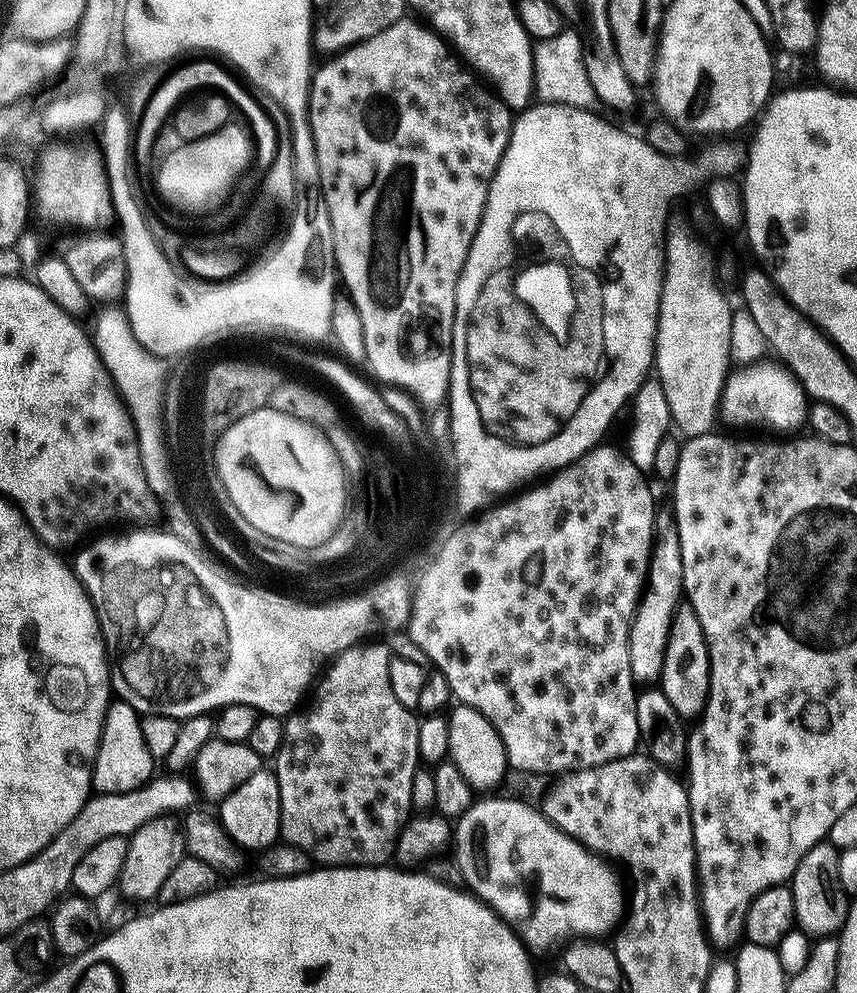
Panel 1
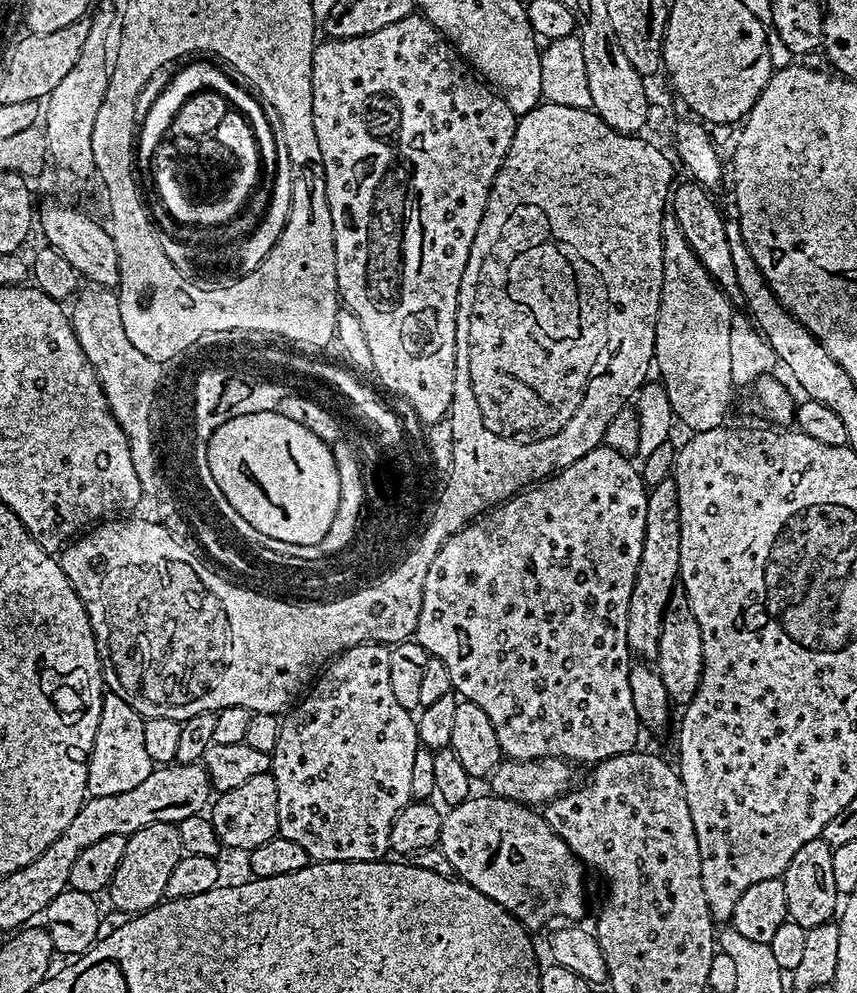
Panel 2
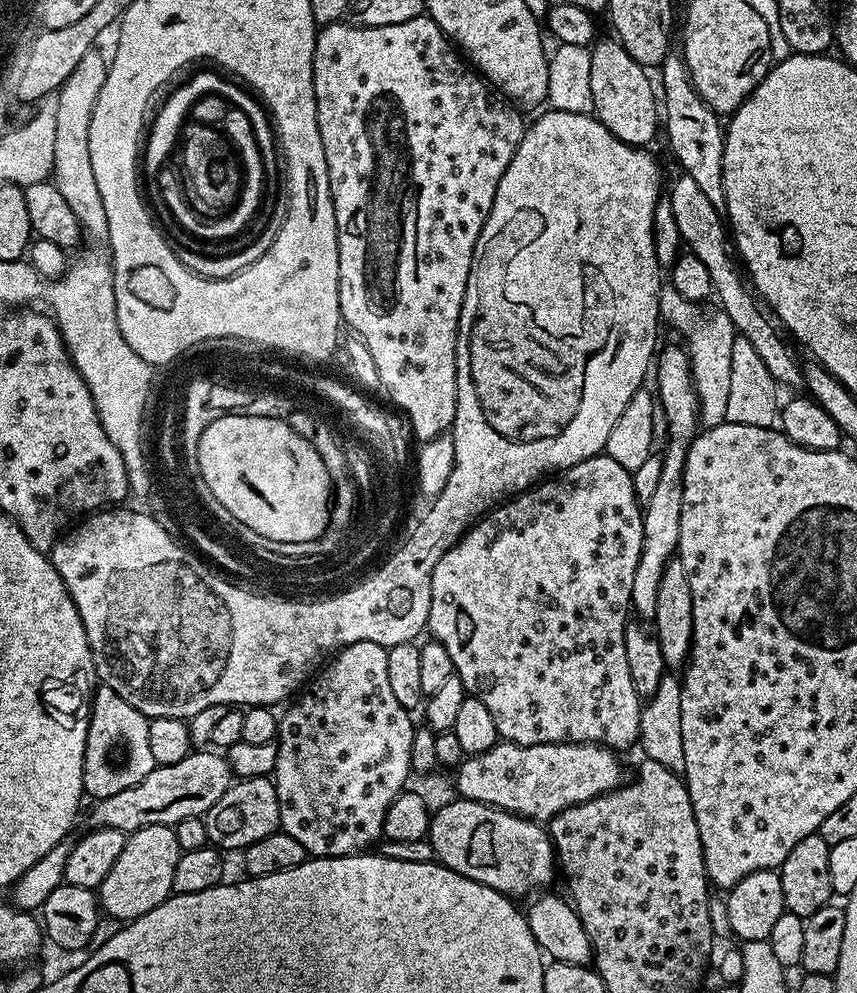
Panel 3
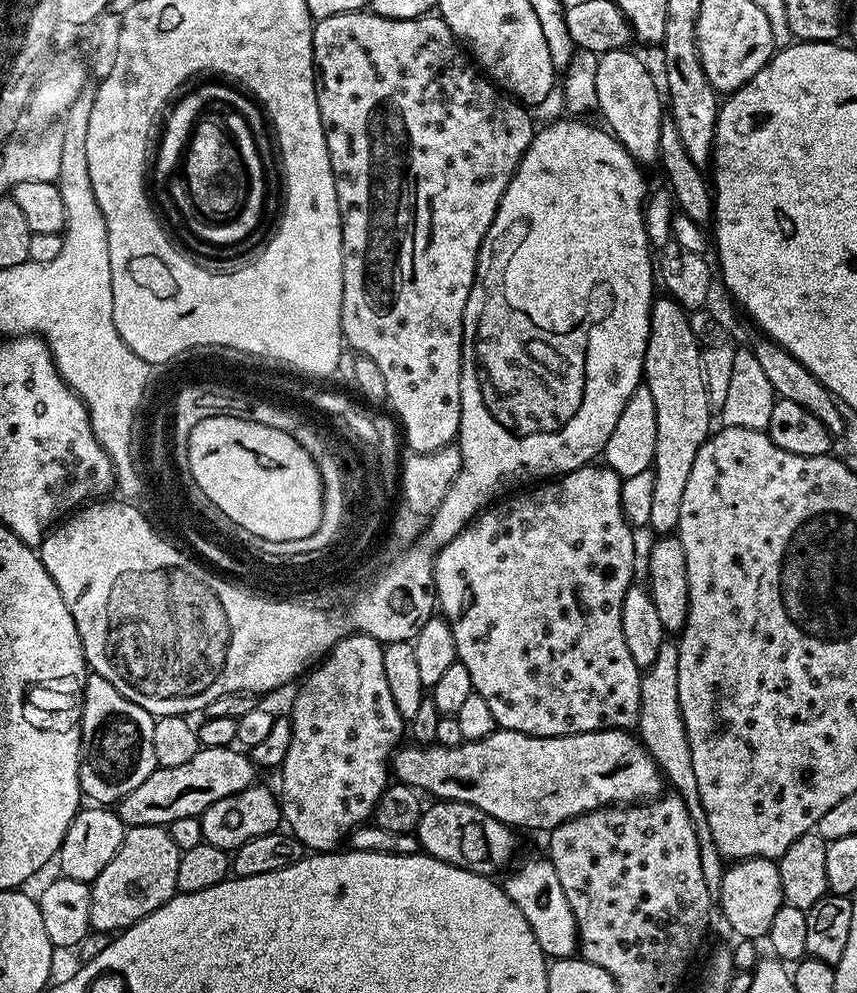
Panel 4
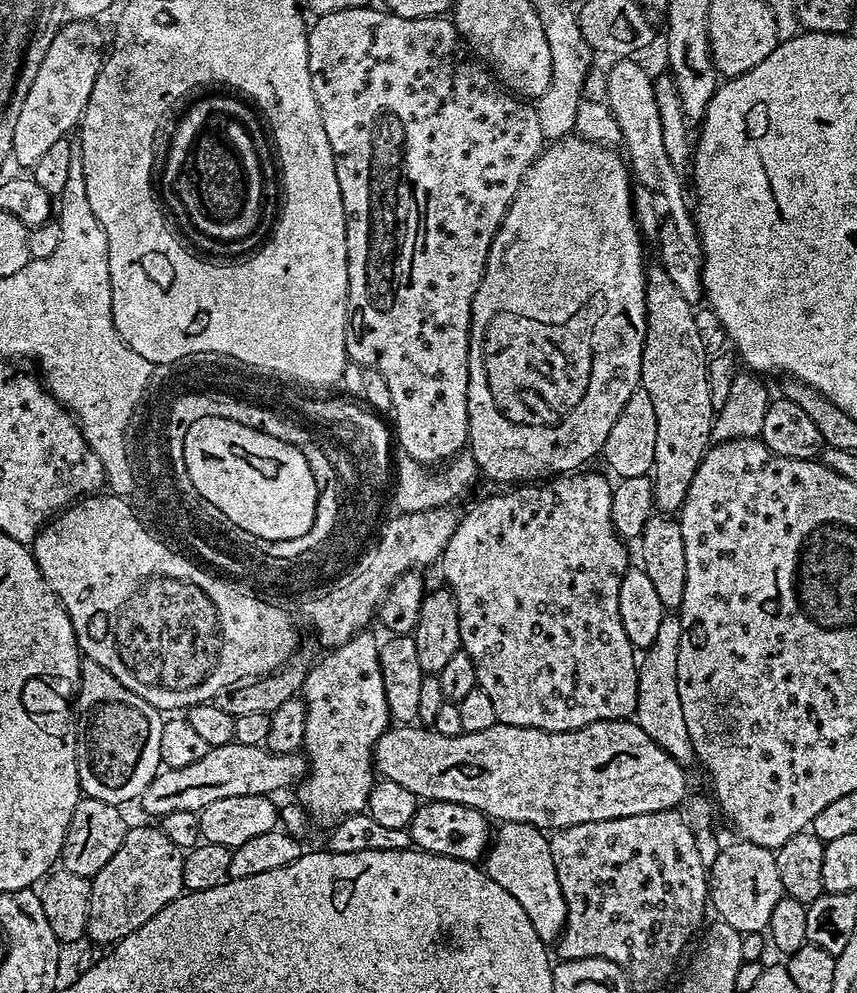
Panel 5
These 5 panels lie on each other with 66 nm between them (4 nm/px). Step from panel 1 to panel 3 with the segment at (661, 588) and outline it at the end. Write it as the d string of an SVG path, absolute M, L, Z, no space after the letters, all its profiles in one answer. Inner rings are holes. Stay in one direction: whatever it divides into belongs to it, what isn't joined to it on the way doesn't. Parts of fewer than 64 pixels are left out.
M679 343L668 344L659 349L654 360L654 376L656 372L655 395L658 406L665 412L667 424L666 439L668 445L660 456L662 474L658 477L658 486L654 495L646 501L642 508L642 554L638 558L638 570L634 570L634 590L631 607L644 622L655 621L658 594L662 586L664 571L668 561L677 555L680 546L680 527L682 526L682 494L684 493L684 467L686 454L692 445L693 438L698 435L700 424L700 404L696 391L692 386L692 371L688 361L688 353Z

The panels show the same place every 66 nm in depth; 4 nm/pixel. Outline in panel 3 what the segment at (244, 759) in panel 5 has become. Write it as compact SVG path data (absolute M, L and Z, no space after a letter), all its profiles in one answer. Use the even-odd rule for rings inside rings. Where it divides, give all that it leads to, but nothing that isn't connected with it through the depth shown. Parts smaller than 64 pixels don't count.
M193 750L186 758L182 758L182 762L157 766L150 774L146 774L146 778L142 778L142 782L126 790L118 790L118 794L110 794L110 798L96 800L88 816L89 825L92 828L117 828L120 832L131 834L146 826L174 826L186 818L203 817L234 783L232 766L227 759L219 751L204 751L208 750Z

